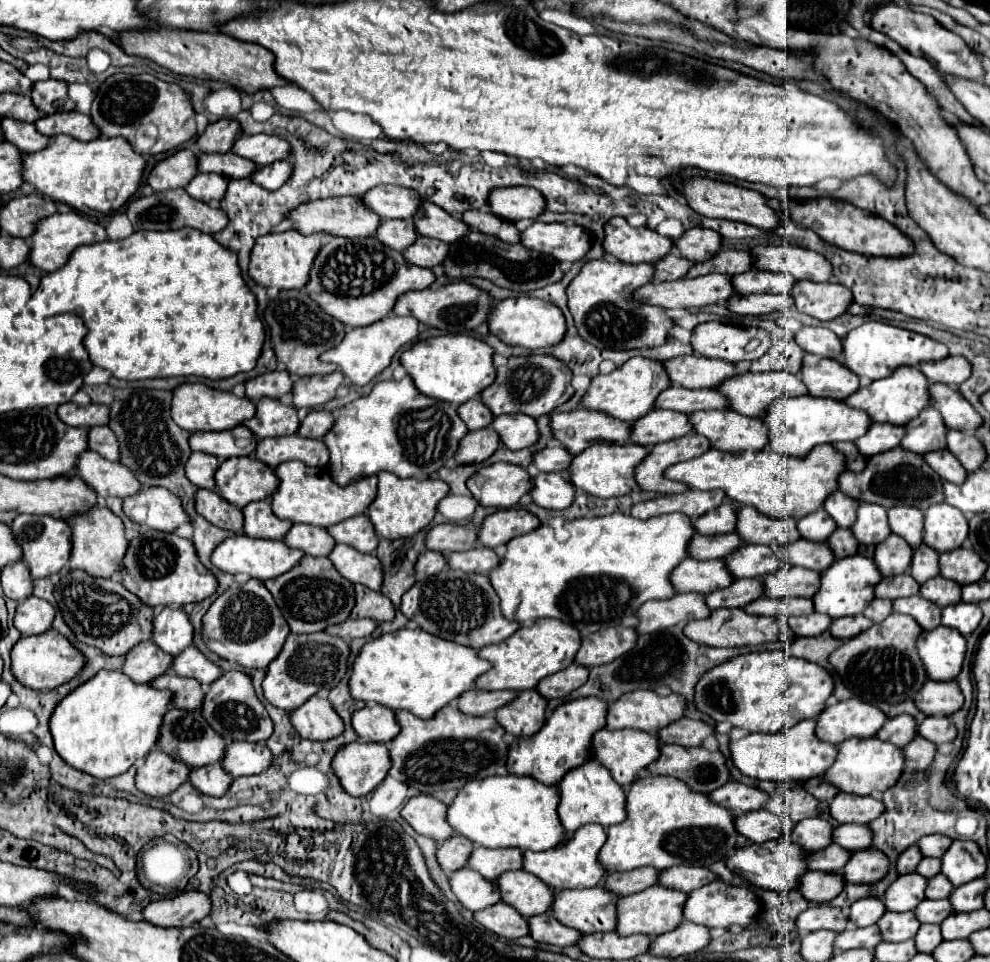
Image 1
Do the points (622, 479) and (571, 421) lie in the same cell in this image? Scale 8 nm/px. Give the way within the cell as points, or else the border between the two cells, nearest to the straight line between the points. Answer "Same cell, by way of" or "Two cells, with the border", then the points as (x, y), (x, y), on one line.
Two cells, with the border (574, 455), (581, 454), (583, 450), (596, 443), (627, 445), (630, 441)

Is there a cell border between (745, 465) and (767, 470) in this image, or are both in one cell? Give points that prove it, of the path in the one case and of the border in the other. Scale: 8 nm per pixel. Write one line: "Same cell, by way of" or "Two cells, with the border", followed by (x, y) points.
Same cell, by way of (741, 471)

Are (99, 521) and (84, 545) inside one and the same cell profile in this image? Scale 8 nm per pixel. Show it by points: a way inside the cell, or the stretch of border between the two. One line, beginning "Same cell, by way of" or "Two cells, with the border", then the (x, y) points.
Same cell, by way of (93, 533)

